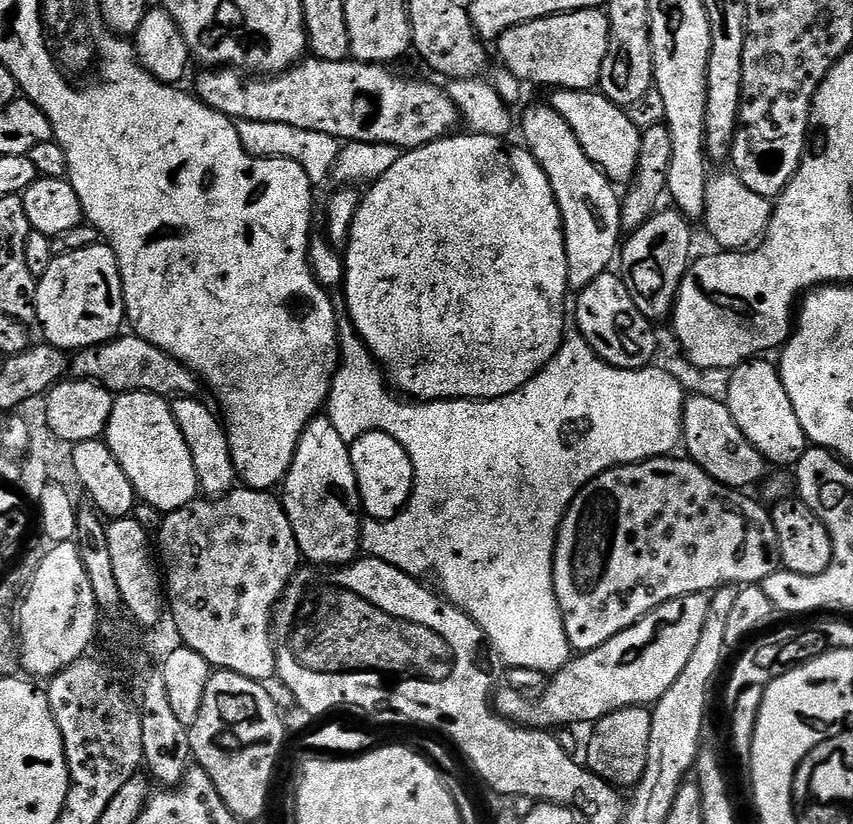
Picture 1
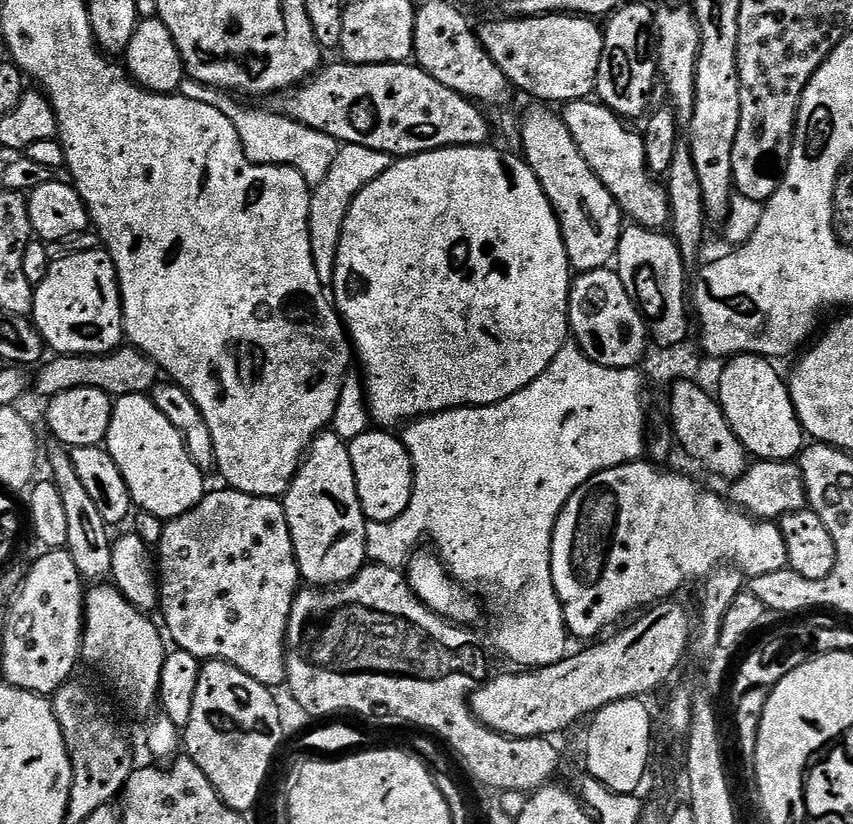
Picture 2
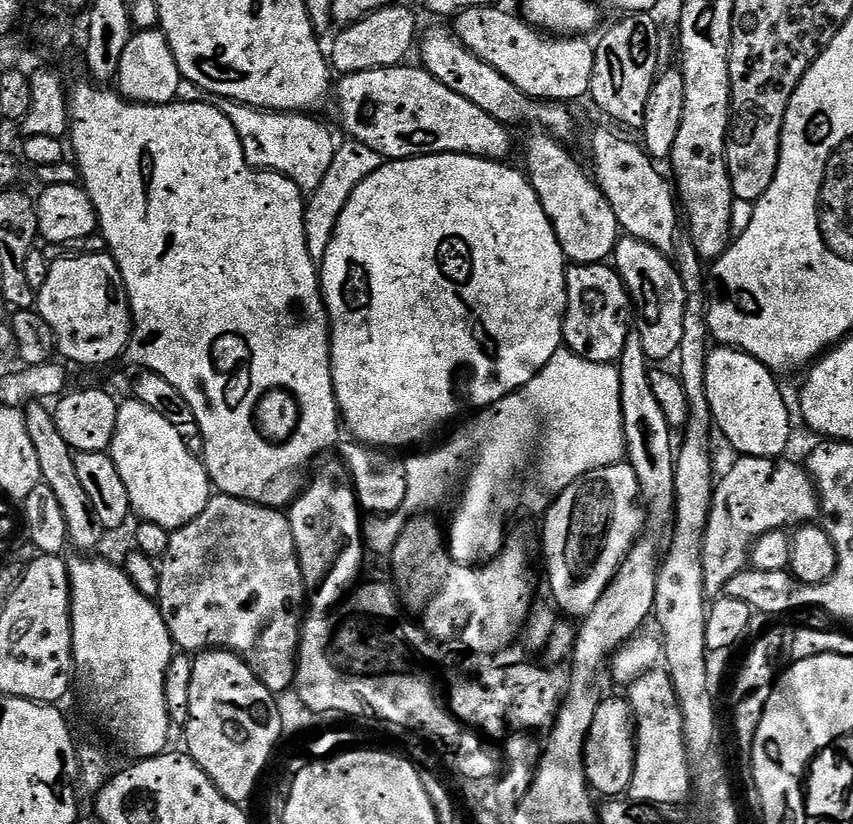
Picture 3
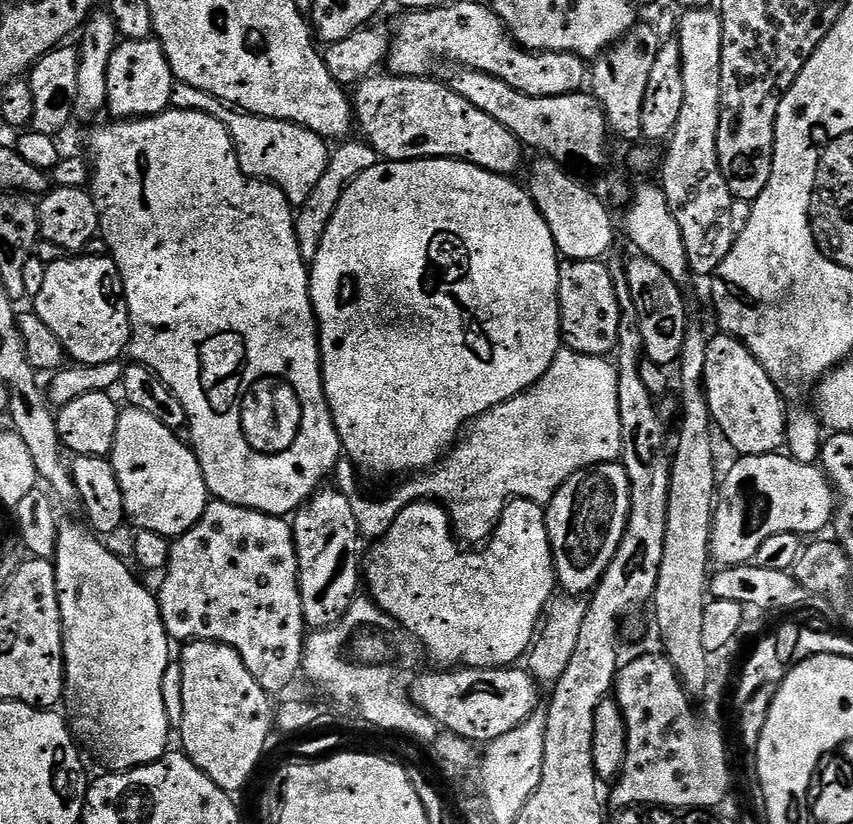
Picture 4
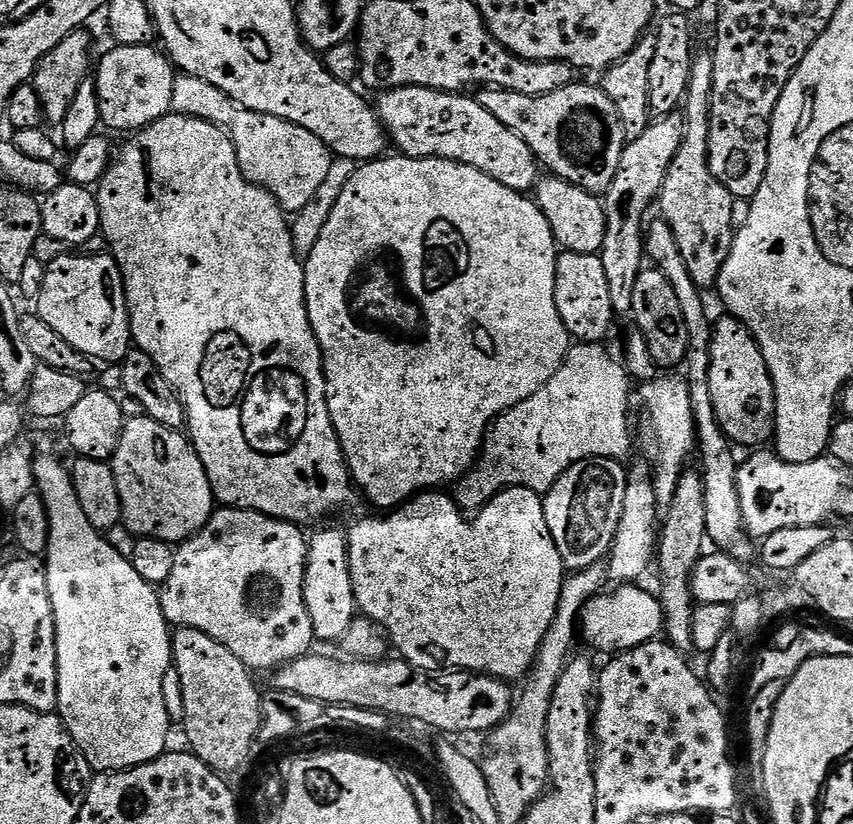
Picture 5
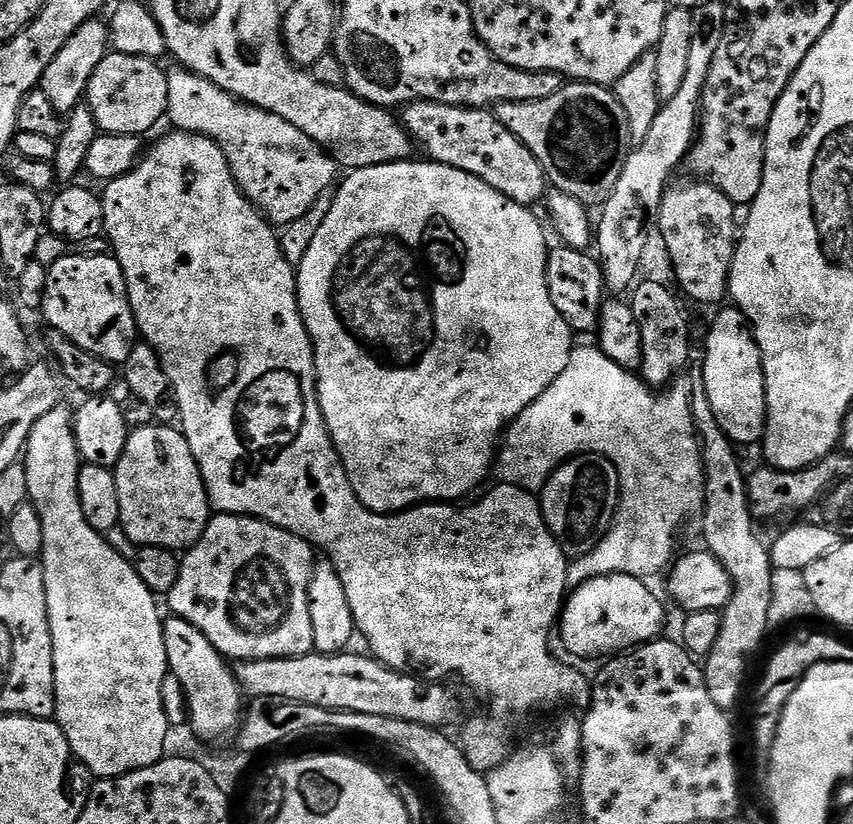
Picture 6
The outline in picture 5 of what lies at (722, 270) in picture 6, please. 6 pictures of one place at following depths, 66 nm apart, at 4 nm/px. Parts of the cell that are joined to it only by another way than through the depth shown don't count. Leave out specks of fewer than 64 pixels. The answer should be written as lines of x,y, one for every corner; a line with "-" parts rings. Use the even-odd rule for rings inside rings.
697,55
692,61
692,73
688,83
688,94
684,97
682,113
685,120
685,138
681,149
669,166
664,185
658,199
659,215
674,230
674,238
678,238
678,248
682,250
682,258
686,258
686,270
690,270
690,278
702,290
715,285
720,278
726,258
732,249
734,239
734,198
708,165
708,147
710,146
710,124
712,118
712,87
714,86
714,66
711,55

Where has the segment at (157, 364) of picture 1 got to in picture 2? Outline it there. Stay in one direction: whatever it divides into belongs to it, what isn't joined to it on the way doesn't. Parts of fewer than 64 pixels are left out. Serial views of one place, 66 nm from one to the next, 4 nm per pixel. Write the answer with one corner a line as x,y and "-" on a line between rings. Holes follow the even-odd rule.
121,346
115,352
107,352
104,356
56,354
51,358
53,360
49,359
39,369
41,372
34,376
34,392
36,388
37,394
44,396
43,398
51,398
66,390
79,388
97,388
113,398
138,396
151,393
162,376
160,368
145,352
139,352
131,346

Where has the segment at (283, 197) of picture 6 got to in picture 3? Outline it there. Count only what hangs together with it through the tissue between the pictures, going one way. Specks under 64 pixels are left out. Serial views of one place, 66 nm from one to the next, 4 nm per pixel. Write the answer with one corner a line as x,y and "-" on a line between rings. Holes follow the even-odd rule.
185,79
180,81
176,100
185,104
213,104
219,112
226,114
226,118
230,118
251,168
282,174
295,182
305,194
318,190
318,182
326,178
326,170
330,170
330,162
334,162
337,137
332,137
331,130
319,124
315,115
249,108
247,104
237,104
235,100
210,94

